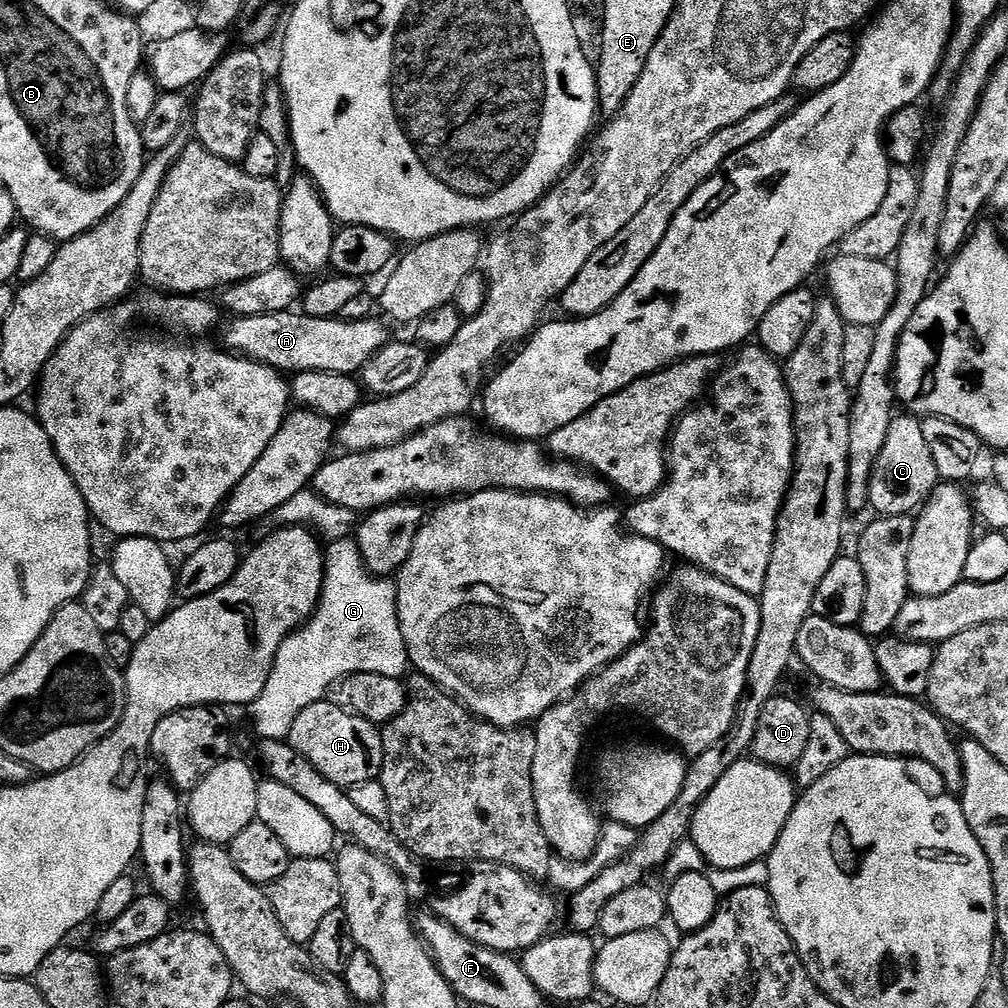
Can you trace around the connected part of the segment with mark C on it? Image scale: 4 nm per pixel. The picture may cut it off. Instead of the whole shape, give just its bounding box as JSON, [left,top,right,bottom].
[868,414,939,517]

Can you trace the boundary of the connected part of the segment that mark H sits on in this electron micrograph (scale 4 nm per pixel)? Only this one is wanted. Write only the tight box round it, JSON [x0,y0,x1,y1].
[287,698,384,790]

